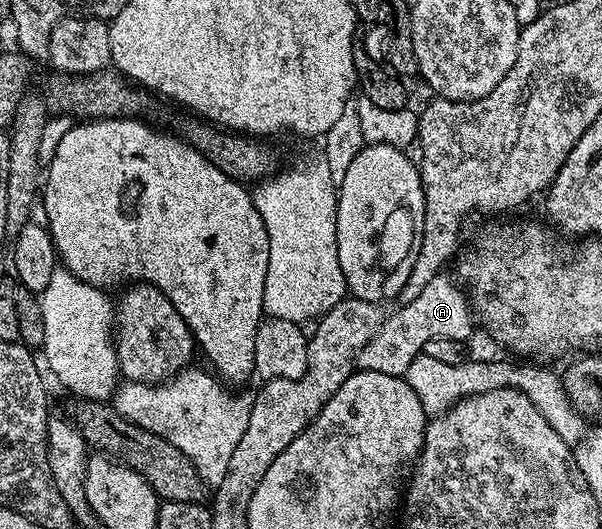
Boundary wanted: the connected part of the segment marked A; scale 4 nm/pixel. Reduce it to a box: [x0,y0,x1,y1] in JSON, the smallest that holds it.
[355,275,475,377]

